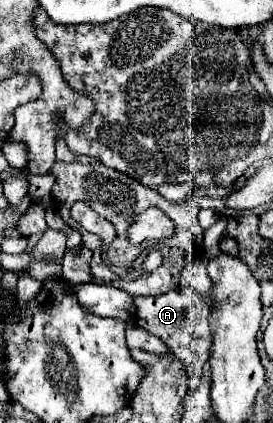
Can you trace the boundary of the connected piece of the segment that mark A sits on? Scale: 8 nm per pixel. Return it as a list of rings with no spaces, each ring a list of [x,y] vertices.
[[[172,289],[166,295],[156,297],[136,297],[136,313],[134,313],[134,325],[144,327],[152,335],[156,335],[176,357],[182,359],[184,369],[190,379],[190,391],[194,391],[204,373],[204,363],[210,357],[210,327],[208,317],[210,309],[206,309],[206,297],[208,295],[194,295],[192,289]]]

